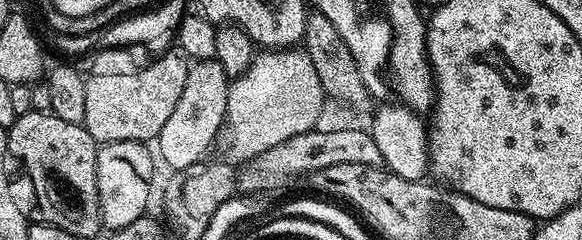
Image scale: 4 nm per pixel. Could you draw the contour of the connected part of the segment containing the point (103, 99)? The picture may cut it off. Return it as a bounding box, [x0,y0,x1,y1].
[84,49,190,144]

